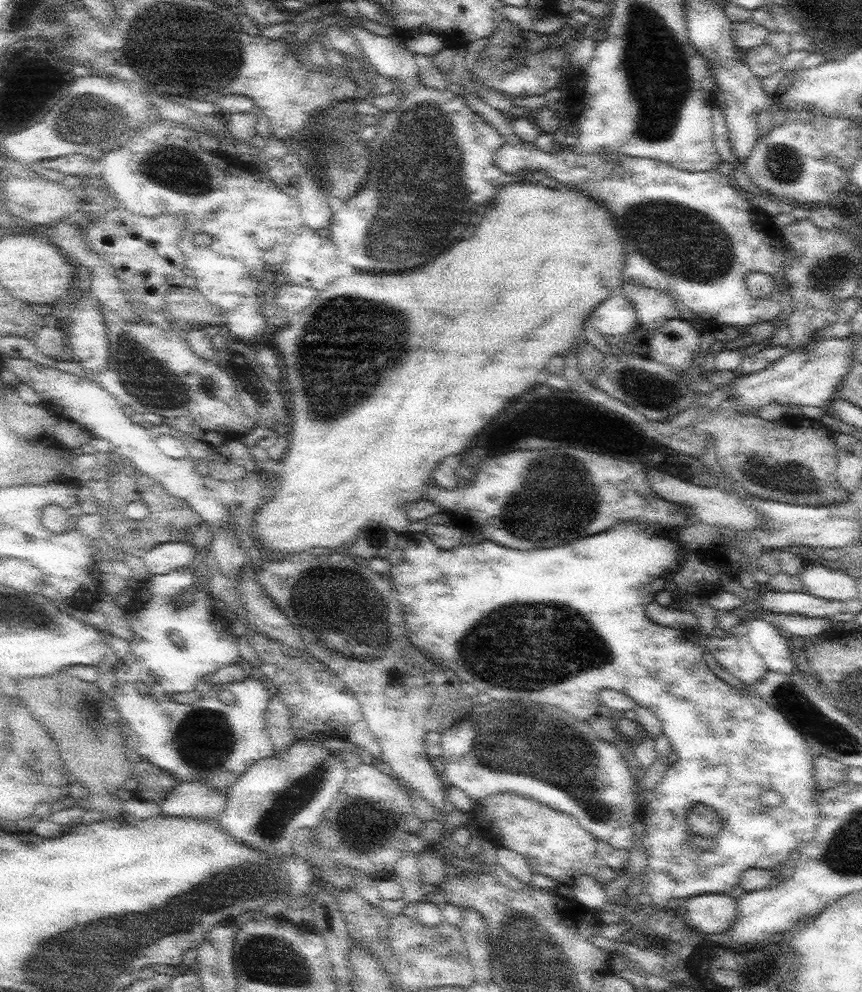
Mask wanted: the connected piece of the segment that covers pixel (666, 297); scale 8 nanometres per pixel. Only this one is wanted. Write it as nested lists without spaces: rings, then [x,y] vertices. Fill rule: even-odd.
[[[622,279],[620,292],[626,294],[628,301],[636,309],[638,323],[650,333],[666,324],[674,316],[678,316],[679,301],[672,294],[643,286],[636,286]]]

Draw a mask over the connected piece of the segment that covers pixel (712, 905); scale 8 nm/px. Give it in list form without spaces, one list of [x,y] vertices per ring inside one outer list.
[[[726,893],[700,894],[688,899],[684,903],[686,923],[702,934],[714,934],[712,938],[719,938],[718,934],[730,929],[736,921],[737,899]]]

